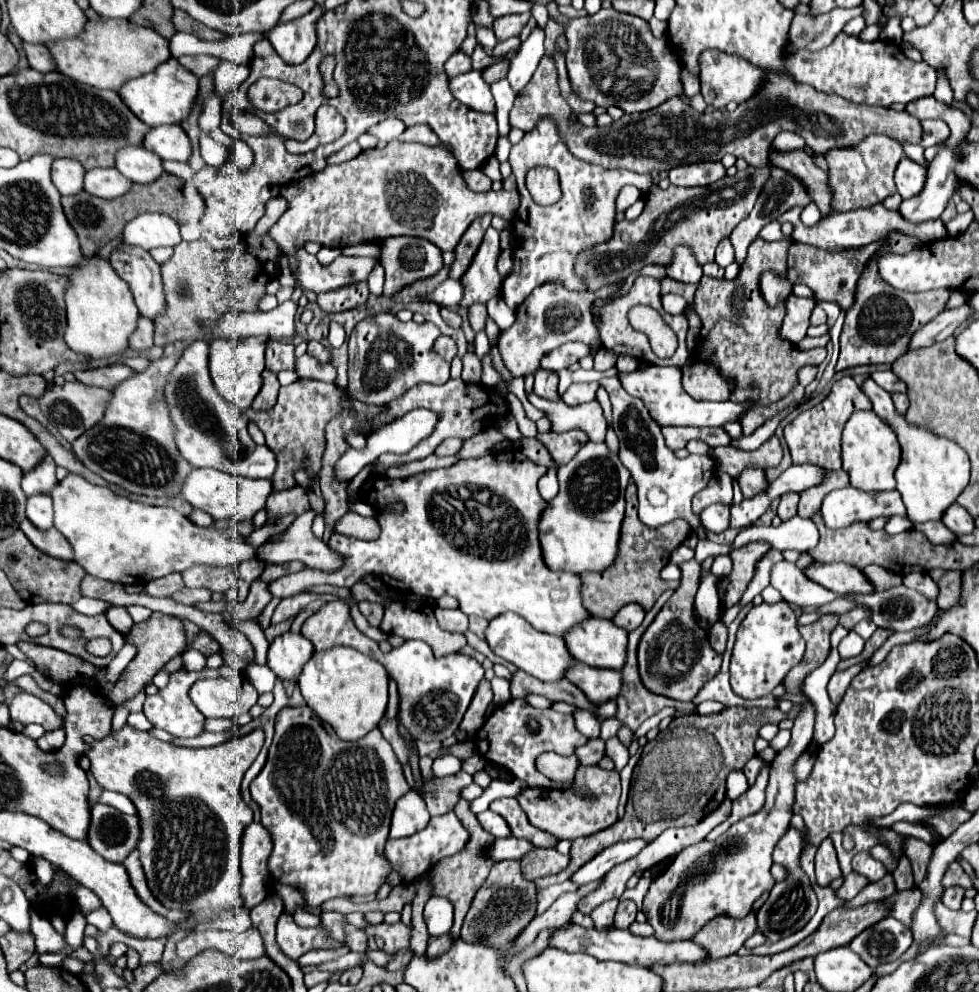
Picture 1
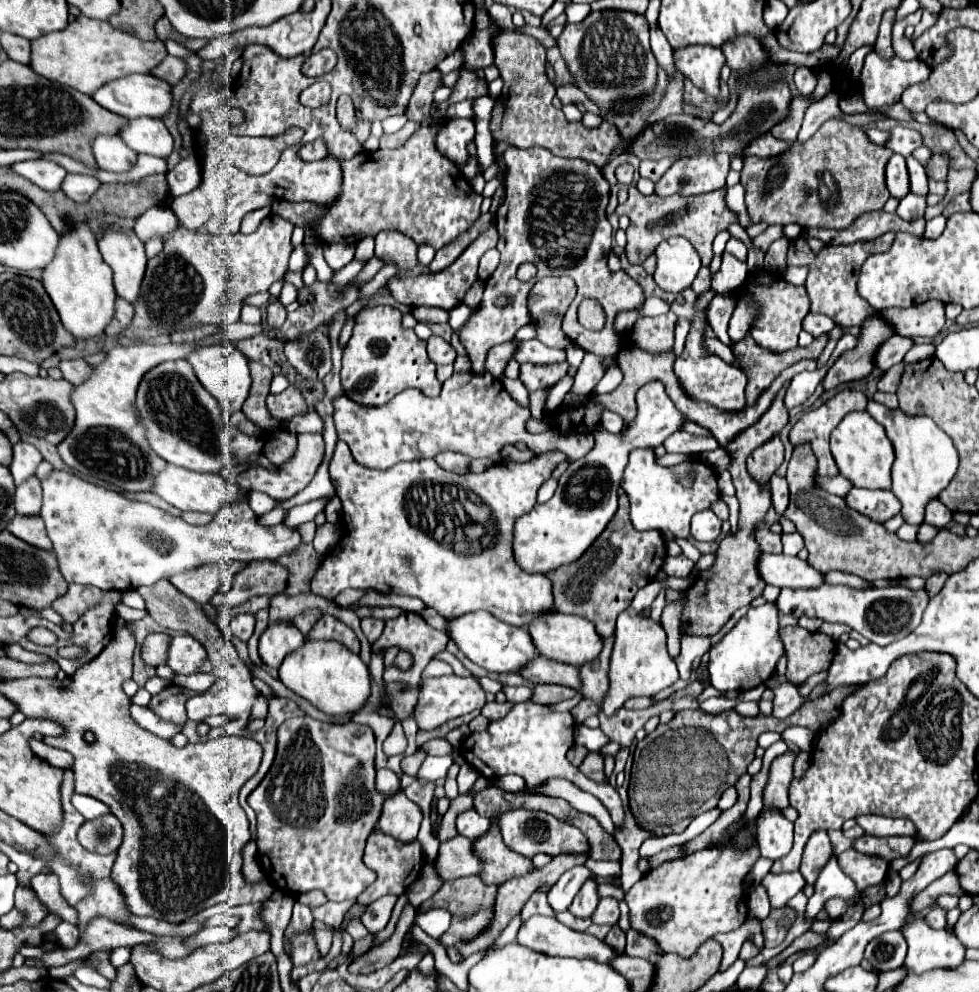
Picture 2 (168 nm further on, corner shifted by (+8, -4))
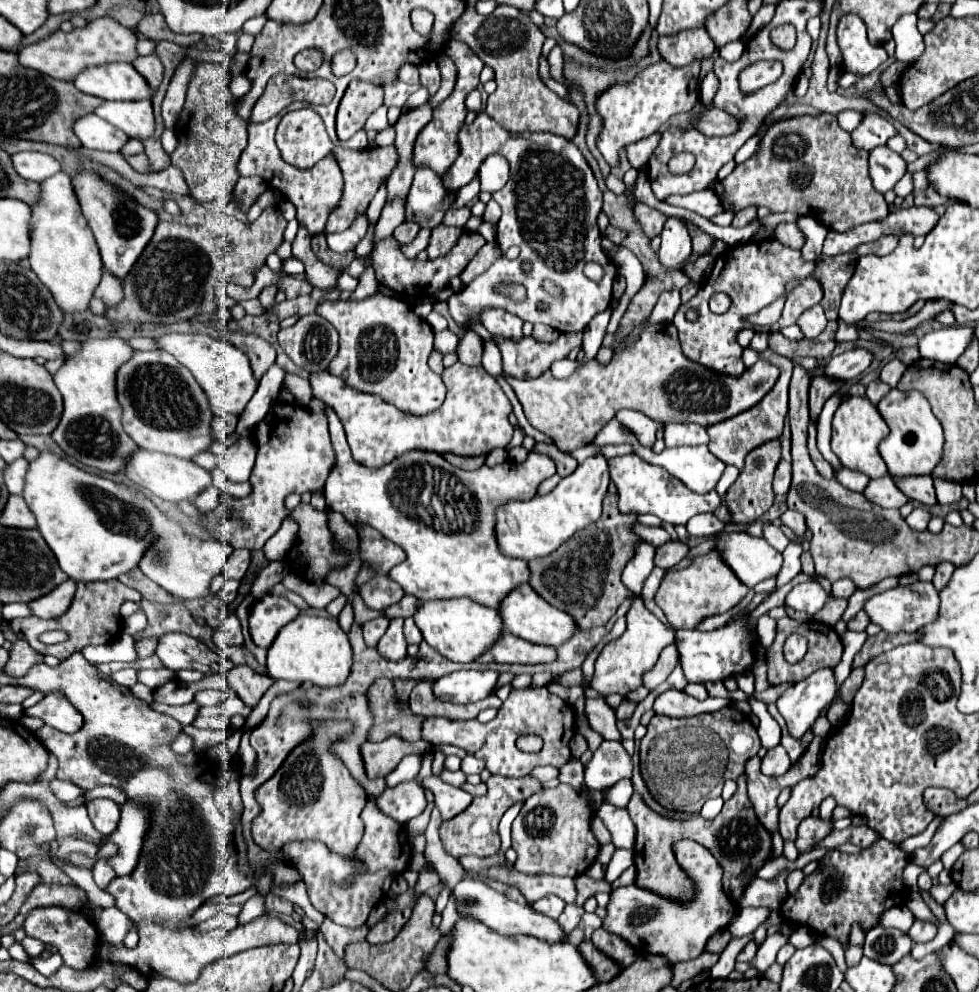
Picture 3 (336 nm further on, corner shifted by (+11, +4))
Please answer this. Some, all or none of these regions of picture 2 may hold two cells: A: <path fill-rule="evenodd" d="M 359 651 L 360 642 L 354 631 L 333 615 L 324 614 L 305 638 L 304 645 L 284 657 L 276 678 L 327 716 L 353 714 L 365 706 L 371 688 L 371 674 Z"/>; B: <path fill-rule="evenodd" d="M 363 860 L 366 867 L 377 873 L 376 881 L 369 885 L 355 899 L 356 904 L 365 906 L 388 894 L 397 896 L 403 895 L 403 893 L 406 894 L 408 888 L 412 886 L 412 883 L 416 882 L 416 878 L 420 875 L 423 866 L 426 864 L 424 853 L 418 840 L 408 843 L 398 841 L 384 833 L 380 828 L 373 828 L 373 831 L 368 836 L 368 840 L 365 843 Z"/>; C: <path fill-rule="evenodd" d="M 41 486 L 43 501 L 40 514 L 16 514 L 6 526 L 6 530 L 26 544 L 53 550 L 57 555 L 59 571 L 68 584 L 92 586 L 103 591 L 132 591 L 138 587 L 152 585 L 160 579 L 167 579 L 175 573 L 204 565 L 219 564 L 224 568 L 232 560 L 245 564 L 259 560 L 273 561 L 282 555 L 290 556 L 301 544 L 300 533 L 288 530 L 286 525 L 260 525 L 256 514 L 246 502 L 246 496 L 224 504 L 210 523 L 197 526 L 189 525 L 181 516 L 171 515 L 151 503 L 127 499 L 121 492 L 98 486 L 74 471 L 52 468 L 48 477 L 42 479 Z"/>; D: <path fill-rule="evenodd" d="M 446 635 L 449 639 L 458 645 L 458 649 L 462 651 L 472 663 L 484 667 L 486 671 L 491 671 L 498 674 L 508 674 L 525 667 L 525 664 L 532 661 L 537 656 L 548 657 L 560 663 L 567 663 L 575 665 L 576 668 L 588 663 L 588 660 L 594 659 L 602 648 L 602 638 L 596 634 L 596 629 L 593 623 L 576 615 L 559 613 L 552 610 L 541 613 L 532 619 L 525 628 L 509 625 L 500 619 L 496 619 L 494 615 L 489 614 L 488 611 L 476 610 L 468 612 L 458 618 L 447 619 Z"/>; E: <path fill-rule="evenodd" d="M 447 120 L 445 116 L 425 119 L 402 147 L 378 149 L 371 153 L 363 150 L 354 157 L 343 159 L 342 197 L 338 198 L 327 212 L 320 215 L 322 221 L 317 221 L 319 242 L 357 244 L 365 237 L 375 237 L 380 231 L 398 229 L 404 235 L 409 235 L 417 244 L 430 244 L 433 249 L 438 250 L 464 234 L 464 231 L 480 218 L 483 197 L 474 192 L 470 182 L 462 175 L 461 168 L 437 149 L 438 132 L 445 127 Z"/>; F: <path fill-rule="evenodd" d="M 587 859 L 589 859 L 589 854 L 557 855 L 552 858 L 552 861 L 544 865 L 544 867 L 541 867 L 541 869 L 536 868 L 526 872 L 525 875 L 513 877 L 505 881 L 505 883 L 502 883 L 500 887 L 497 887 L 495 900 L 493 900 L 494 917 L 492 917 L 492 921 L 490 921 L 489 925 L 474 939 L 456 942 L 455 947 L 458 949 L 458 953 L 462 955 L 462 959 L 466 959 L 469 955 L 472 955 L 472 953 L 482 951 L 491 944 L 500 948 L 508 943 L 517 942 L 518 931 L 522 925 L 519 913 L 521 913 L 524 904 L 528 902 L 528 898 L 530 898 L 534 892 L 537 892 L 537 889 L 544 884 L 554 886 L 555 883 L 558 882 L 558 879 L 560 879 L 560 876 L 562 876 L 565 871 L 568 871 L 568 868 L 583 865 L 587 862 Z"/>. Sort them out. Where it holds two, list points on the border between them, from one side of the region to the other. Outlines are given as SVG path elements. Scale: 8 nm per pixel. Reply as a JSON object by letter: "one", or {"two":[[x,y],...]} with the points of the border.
{"A":{"two":[[307,638],[339,640],[358,654]]},"B":"one","C":{"two":[[40,514],[39,516],[44,523],[46,534],[53,549]]},"D":{"two":[[526,627],[531,642],[539,655]]},"E":"one","F":{"two":[[519,914],[509,921],[495,938],[494,943]]}}

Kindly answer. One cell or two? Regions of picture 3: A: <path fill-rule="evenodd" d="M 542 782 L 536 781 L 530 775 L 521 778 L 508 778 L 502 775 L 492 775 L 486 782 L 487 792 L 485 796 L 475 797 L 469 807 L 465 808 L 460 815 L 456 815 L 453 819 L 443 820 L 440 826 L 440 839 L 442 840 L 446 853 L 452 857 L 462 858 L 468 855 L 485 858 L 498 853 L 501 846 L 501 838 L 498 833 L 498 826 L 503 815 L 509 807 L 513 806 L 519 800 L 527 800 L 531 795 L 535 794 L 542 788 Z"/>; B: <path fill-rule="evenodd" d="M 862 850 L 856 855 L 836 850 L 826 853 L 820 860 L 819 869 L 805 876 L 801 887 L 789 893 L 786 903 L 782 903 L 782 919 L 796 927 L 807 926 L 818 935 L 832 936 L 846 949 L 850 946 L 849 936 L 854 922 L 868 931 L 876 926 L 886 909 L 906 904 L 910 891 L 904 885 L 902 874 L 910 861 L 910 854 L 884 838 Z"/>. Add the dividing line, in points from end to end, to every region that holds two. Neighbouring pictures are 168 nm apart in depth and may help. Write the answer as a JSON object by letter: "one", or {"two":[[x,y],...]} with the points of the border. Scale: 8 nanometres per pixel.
{"A":"one","B":"one"}

